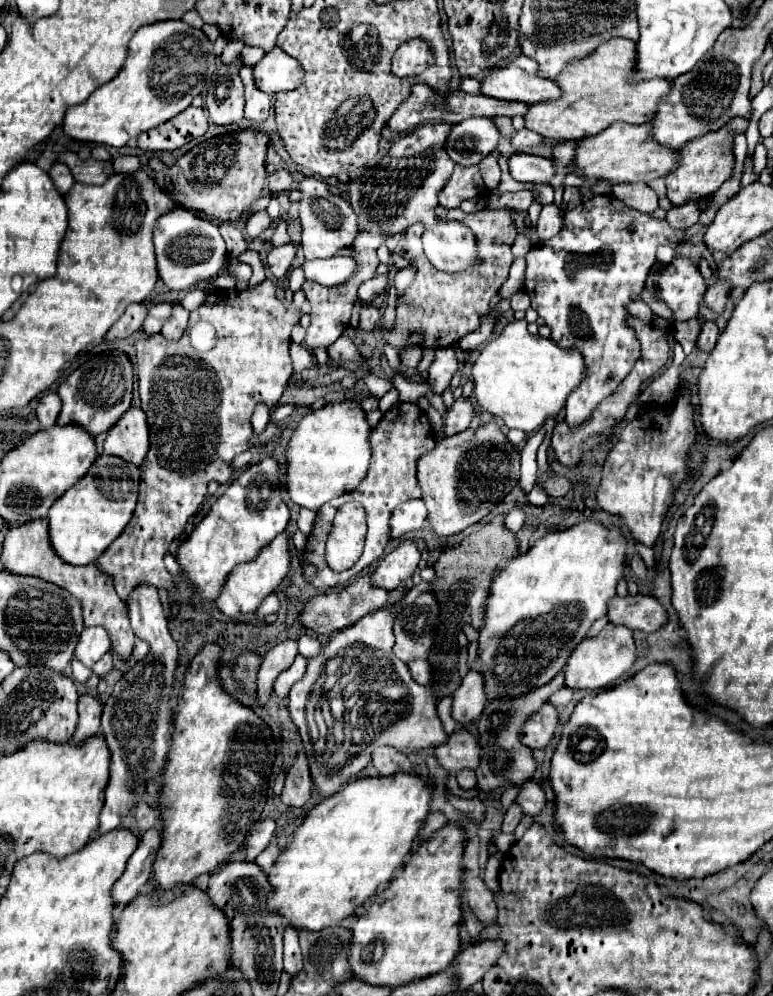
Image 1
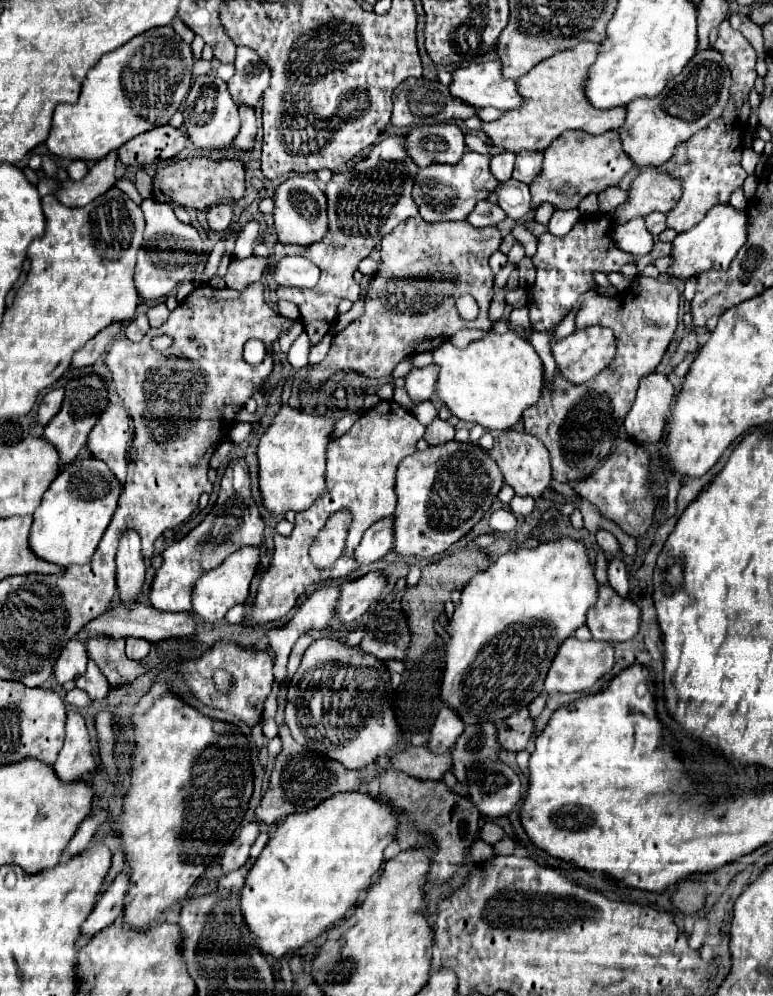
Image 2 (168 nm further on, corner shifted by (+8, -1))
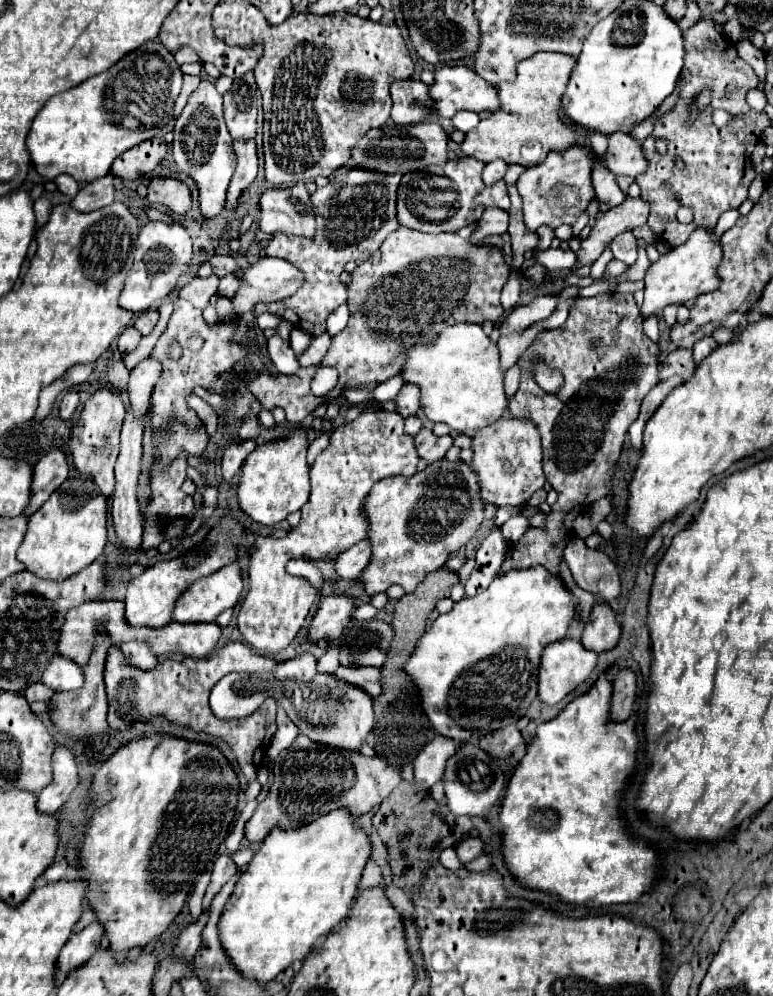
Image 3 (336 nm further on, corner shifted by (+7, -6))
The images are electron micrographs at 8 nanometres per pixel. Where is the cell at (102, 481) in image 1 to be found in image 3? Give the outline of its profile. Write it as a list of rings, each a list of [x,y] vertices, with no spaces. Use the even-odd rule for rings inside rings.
[[[53,492],[51,498],[29,518],[25,540],[21,542],[17,550],[17,560],[25,564],[25,570],[43,578],[43,580],[55,580],[61,582],[69,578],[71,574],[87,568],[93,564],[105,548],[107,542],[107,498],[103,494],[67,494],[67,492]]]

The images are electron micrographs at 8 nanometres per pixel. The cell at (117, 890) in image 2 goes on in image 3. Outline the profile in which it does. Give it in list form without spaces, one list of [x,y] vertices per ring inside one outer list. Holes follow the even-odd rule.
[[[93,922],[83,932],[73,934],[69,942],[63,946],[61,954],[57,956],[57,970],[69,974],[79,966],[87,964],[89,958],[97,952],[101,938],[103,938],[103,926],[99,926],[99,922]]]

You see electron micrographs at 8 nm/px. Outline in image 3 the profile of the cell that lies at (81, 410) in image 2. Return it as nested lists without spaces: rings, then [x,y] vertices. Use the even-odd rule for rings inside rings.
[[[53,448],[47,452],[33,468],[33,480],[31,480],[31,500],[25,506],[23,514],[29,516],[35,510],[41,508],[41,504],[67,480],[69,466],[67,466],[67,456]]]

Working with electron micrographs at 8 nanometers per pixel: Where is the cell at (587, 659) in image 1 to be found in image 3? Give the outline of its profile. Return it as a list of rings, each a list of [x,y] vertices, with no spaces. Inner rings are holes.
[[[571,638],[553,642],[551,646],[547,646],[547,650],[543,650],[541,664],[539,664],[539,678],[537,678],[539,700],[549,706],[555,706],[593,672],[595,664],[597,664],[597,654],[585,650],[581,642],[571,640]]]

